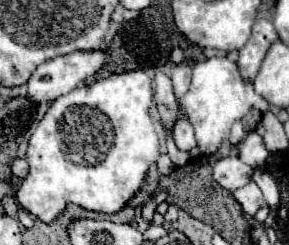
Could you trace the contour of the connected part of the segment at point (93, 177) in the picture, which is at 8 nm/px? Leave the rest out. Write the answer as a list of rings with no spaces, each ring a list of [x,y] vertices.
[[[135,69],[109,75],[107,79],[95,81],[91,85],[75,87],[71,93],[51,103],[49,111],[29,139],[29,173],[17,189],[17,199],[23,209],[45,223],[51,223],[67,203],[77,203],[83,209],[101,213],[117,213],[127,205],[127,201],[143,185],[149,165],[161,155],[155,125],[149,117],[149,107],[153,103],[153,81],[146,72],[145,69]]]

